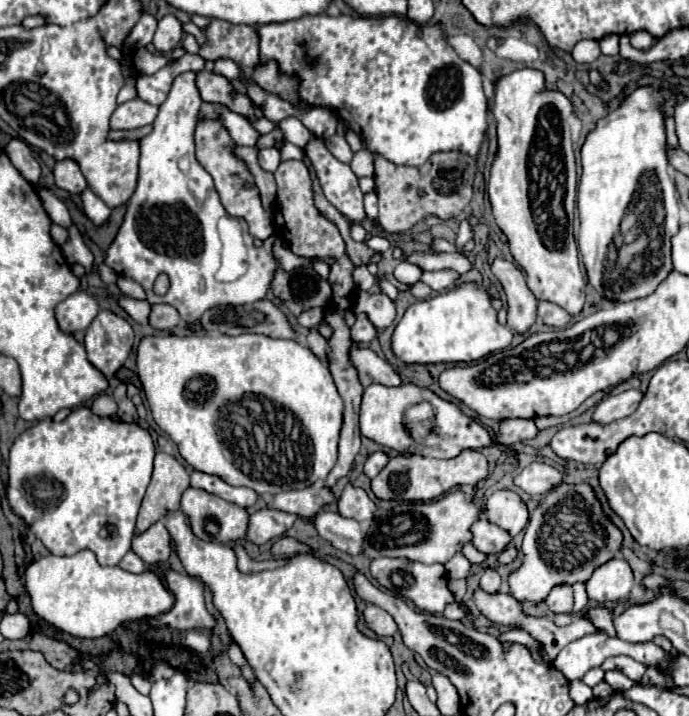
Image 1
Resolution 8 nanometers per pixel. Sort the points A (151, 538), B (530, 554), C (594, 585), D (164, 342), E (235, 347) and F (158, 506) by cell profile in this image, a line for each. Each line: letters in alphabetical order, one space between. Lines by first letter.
A
B
C
D E
F

